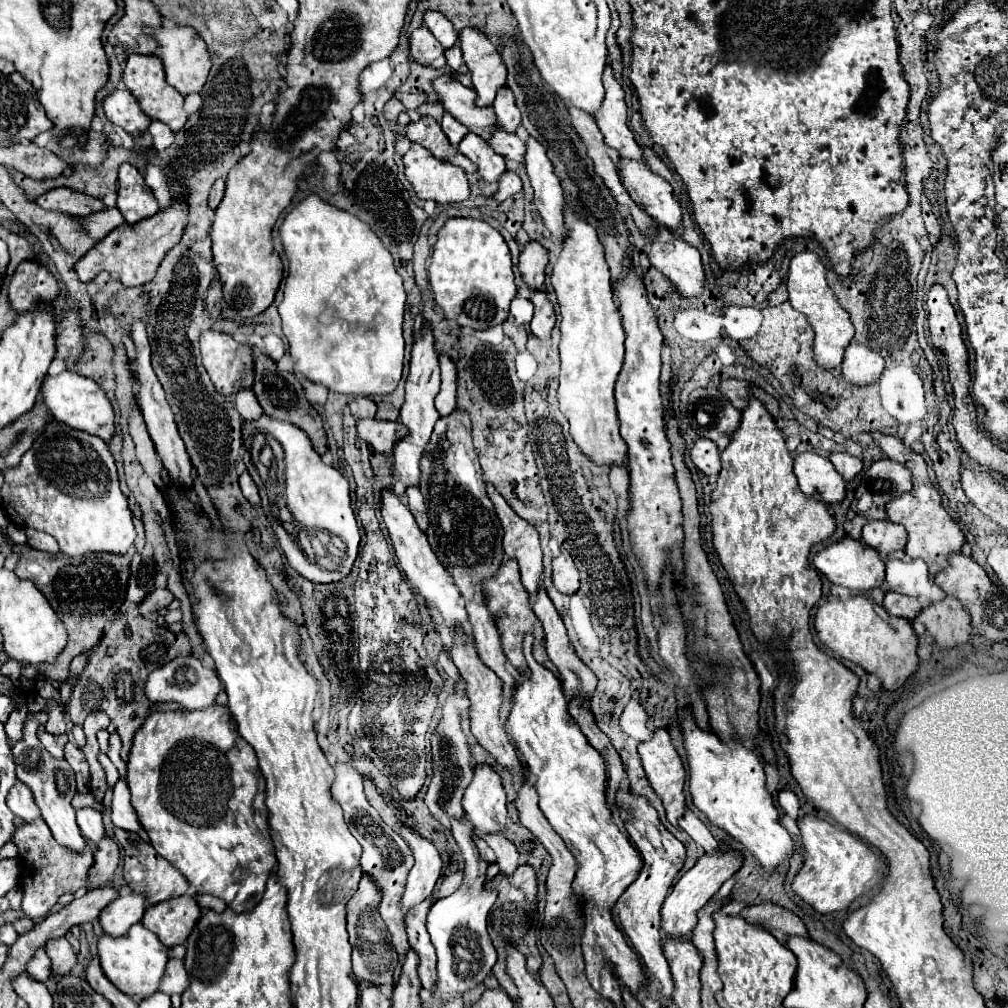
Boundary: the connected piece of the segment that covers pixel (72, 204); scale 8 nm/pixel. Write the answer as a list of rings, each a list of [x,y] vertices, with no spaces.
[[[68,187],[52,189],[44,195],[40,195],[36,199],[36,203],[44,209],[56,209],[56,211],[68,213],[72,217],[88,217],[92,213],[104,211],[104,203],[100,199],[88,197],[88,195],[78,193],[74,189],[68,189]]]

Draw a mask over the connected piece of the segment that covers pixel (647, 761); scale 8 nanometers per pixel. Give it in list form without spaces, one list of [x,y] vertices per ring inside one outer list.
[[[656,729],[652,739],[644,741],[638,745],[638,753],[646,771],[646,777],[650,781],[650,787],[656,791],[656,795],[662,799],[668,821],[672,825],[678,825],[678,819],[684,815],[686,811],[686,795],[684,795],[684,783],[686,783],[686,769],[682,765],[682,759],[678,755],[678,751],[674,749],[670,735],[666,729]]]

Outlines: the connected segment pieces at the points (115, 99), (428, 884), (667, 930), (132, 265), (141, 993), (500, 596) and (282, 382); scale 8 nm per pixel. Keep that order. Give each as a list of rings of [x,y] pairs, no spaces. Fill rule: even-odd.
[[[126,89],[112,91],[104,99],[104,111],[110,123],[120,125],[130,135],[142,135],[150,125],[150,117],[140,111],[140,103]]]
[[[404,829],[400,835],[408,843],[408,847],[412,849],[414,859],[416,859],[416,863],[408,875],[402,899],[398,903],[400,911],[406,915],[412,907],[422,903],[432,893],[432,889],[440,877],[442,861],[440,861],[436,847],[428,839],[416,835],[412,829]]]
[[[718,851],[714,855],[704,853],[696,861],[696,865],[678,879],[678,883],[672,887],[670,895],[664,899],[664,905],[660,911],[662,933],[670,939],[690,939],[698,911],[710,901],[710,897],[720,889],[720,885],[740,869],[740,865],[742,865],[742,859],[734,851]]]
[[[172,203],[166,211],[158,211],[154,217],[148,217],[142,223],[136,225],[124,223],[116,227],[78,261],[76,265],[78,277],[82,281],[90,281],[96,273],[108,271],[126,287],[150,283],[156,275],[156,269],[160,267],[160,261],[166,257],[166,249],[172,249],[180,241],[182,229],[186,225],[186,217],[188,217],[186,205]]]
[[[136,923],[134,927],[130,927],[130,931],[126,935],[120,935],[120,937],[102,933],[98,939],[98,957],[100,957],[104,975],[120,991],[128,993],[130,997],[144,999],[144,997],[150,997],[154,991],[158,991],[160,979],[164,973],[164,965],[168,961],[168,949],[160,943],[158,935],[154,935],[142,923]]]
[[[508,559],[506,563],[502,563],[500,569],[496,571],[496,575],[482,581],[482,591],[484,591],[490,615],[494,615],[494,623],[498,627],[498,633],[500,633],[500,639],[502,639],[502,649],[504,649],[504,655],[508,657],[508,661],[516,669],[524,669],[526,661],[524,661],[524,655],[522,655],[522,637],[524,637],[524,633],[536,633],[536,643],[532,645],[534,659],[540,665],[544,665],[552,671],[554,665],[544,651],[544,631],[542,631],[542,625],[538,623],[538,619],[536,619],[536,615],[530,607],[530,595],[522,587],[522,581],[520,581],[520,575],[518,575],[518,563],[514,559]]]
[[[252,347],[252,355],[254,355],[254,387],[252,387],[252,391],[258,399],[258,403],[262,405],[264,413],[274,417],[274,419],[284,419],[284,421],[300,427],[310,437],[310,441],[314,445],[314,451],[318,451],[322,455],[326,451],[326,433],[324,433],[324,427],[322,427],[322,419],[318,417],[314,407],[306,401],[300,381],[292,373],[284,375],[276,367],[276,363],[270,357],[262,355],[256,347]]]

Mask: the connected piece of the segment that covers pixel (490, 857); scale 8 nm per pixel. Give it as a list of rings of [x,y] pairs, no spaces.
[[[474,835],[472,839],[474,839],[474,843],[476,843],[478,851],[480,851],[480,857],[482,857],[486,863],[494,863],[496,855],[494,855],[494,851],[484,843],[484,839],[482,839],[482,837],[478,837],[478,835]]]

